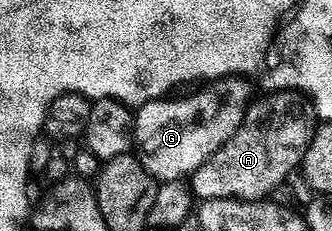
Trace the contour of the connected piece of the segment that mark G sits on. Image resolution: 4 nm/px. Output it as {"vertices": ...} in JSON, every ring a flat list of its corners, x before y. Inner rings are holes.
{"vertices":[[225,76,205,83,181,100,150,100,134,112,134,144,145,170,156,182,184,180,236,133,253,94,247,79]]}

